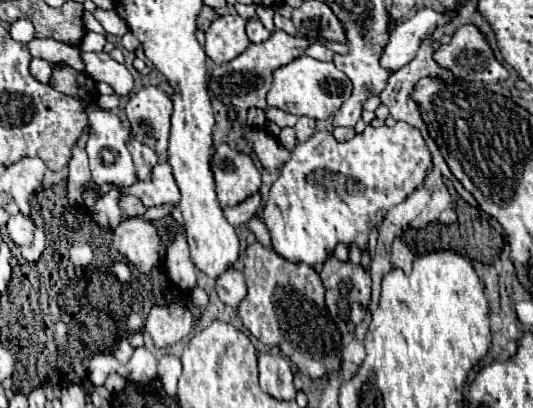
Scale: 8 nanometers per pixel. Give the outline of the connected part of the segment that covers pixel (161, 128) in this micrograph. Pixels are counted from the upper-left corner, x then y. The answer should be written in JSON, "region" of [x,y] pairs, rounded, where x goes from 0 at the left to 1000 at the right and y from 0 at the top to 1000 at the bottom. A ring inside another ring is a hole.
{"region":[[[270,208],[236,252],[236,282],[248,306],[248,331],[308,390],[319,331],[323,243],[300,213]]]}

